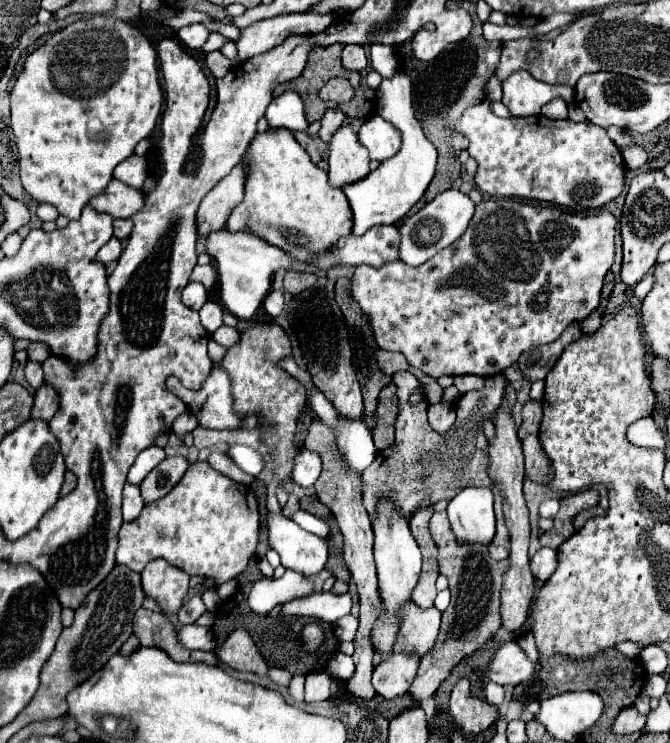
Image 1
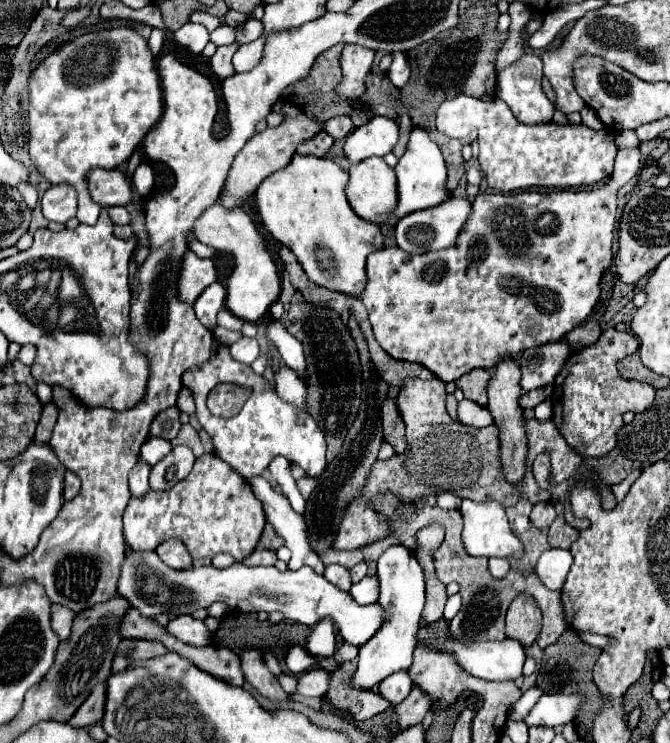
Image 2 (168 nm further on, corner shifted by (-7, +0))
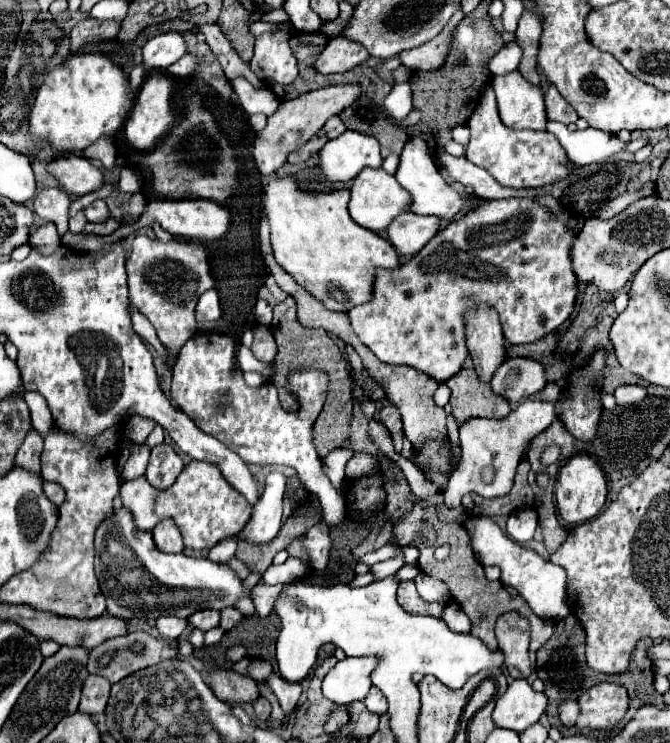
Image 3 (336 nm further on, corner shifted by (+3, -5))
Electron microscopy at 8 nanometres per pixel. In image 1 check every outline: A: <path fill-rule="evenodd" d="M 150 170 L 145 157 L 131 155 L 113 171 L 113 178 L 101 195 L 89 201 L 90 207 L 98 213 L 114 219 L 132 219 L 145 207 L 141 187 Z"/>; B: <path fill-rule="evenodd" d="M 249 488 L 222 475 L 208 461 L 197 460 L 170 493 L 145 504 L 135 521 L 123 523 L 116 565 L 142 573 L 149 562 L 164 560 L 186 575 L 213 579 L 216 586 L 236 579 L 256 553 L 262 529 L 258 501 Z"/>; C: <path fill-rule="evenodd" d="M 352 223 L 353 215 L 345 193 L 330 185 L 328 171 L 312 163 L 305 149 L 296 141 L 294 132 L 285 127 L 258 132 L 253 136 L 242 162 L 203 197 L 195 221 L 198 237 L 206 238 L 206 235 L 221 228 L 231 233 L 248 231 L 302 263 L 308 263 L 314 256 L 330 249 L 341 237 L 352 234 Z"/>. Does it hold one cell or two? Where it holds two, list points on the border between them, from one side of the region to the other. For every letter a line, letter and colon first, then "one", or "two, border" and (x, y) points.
A: two, border (114, 180), (116, 179), (140, 190)
B: one
C: two, border (242, 162), (245, 172), (243, 195), (241, 200), (229, 212), (224, 227)

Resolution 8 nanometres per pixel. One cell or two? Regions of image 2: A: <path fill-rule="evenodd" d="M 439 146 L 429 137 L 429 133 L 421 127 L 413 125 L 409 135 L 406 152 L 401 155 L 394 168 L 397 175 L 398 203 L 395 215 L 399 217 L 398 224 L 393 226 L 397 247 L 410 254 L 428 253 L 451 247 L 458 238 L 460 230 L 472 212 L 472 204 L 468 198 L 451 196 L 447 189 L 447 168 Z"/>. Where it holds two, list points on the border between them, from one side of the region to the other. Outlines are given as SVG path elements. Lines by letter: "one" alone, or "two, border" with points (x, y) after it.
A: two, border (451, 198), (434, 206), (414, 210), (399, 218)

